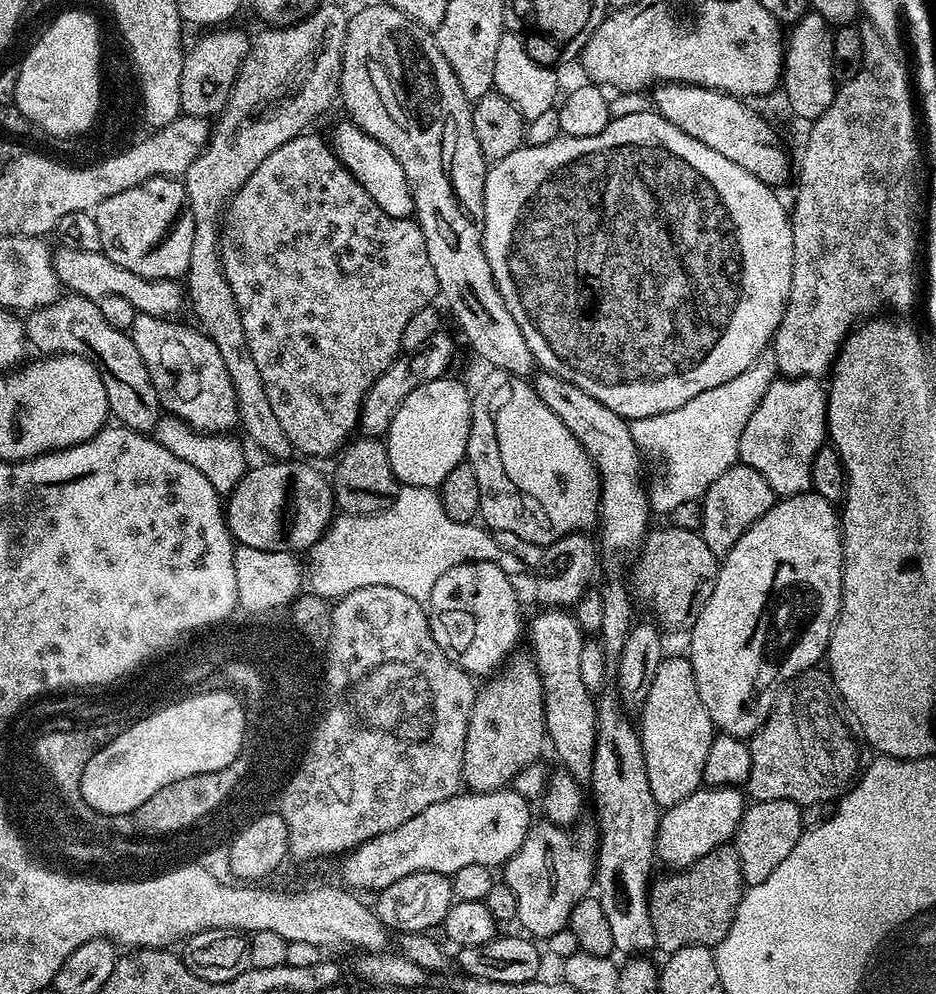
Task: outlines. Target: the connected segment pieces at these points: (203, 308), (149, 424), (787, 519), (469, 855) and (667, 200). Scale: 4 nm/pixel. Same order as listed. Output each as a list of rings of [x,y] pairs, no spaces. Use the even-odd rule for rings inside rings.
[[[328,4],[317,7],[315,10],[308,13],[303,20],[297,20],[295,24],[287,26],[272,26],[264,32],[260,37],[251,41],[246,58],[242,62],[242,66],[238,70],[238,78],[234,82],[232,87],[232,93],[230,98],[226,102],[223,112],[219,116],[215,117],[214,127],[211,129],[208,145],[204,147],[198,154],[198,158],[194,158],[192,165],[188,167],[187,172],[182,177],[182,183],[186,194],[188,195],[188,205],[190,206],[190,214],[194,218],[194,246],[190,249],[190,266],[188,267],[188,274],[186,277],[186,296],[190,301],[190,308],[193,308],[198,321],[199,327],[202,329],[204,335],[214,342],[214,346],[218,346],[218,354],[222,354],[222,362],[226,362],[226,374],[230,374],[230,382],[234,386],[234,394],[236,395],[236,409],[240,415],[238,421],[239,427],[244,427],[244,432],[249,441],[256,443],[261,447],[264,453],[267,453],[273,461],[287,461],[289,457],[293,455],[294,449],[291,442],[286,438],[286,430],[282,430],[282,425],[278,422],[278,417],[274,415],[274,410],[270,407],[270,398],[266,398],[266,386],[262,382],[262,374],[258,374],[258,366],[254,366],[254,358],[250,354],[250,346],[246,346],[246,334],[242,330],[242,318],[240,317],[240,311],[238,306],[234,302],[234,294],[230,290],[230,282],[226,282],[226,274],[222,270],[222,262],[220,261],[220,225],[222,223],[222,217],[225,208],[228,207],[228,201],[232,199],[232,195],[235,194],[242,186],[242,182],[246,182],[246,178],[250,178],[250,174],[254,174],[254,170],[258,170],[258,166],[262,162],[266,162],[266,158],[270,158],[270,154],[274,154],[274,150],[278,150],[278,146],[286,146],[286,142],[290,142],[293,138],[293,134],[303,133],[328,107],[333,103],[334,105],[338,100],[338,93],[340,90],[340,63],[342,62],[342,54],[344,53],[344,39],[346,38],[346,30],[348,29],[348,17],[347,11],[343,12],[340,8],[335,8],[334,5]],[[276,123],[278,127],[284,132],[263,132],[264,124]]]
[[[75,294],[61,295],[50,306],[36,308],[22,320],[24,334],[29,345],[37,348],[44,356],[81,356],[98,370],[102,386],[106,386],[108,410],[121,425],[136,432],[151,433],[162,417],[160,399],[150,382],[146,362],[138,354],[128,332],[118,330],[102,318],[102,310],[95,300]]]
[[[811,490],[799,492],[797,496],[785,496],[777,499],[772,508],[766,510],[766,514],[762,514],[762,518],[758,518],[758,522],[754,522],[754,526],[750,526],[750,530],[746,530],[746,534],[742,534],[742,538],[738,538],[738,542],[734,542],[732,549],[723,557],[716,574],[714,590],[691,625],[692,641],[689,642],[688,651],[686,651],[687,660],[692,664],[694,682],[698,686],[698,698],[702,700],[702,706],[706,708],[706,714],[712,719],[713,725],[723,735],[748,738],[759,729],[762,716],[761,713],[756,713],[760,708],[759,702],[756,701],[756,676],[772,671],[776,672],[780,682],[787,682],[815,669],[812,667],[819,660],[821,663],[825,659],[828,651],[828,635],[832,633],[832,626],[836,622],[836,616],[840,613],[840,583],[842,582],[843,565],[837,509],[832,502]]]
[[[501,790],[498,792],[470,792],[457,794],[442,802],[434,802],[434,806],[426,806],[422,814],[414,814],[410,822],[402,822],[394,830],[386,834],[378,834],[378,838],[370,838],[359,844],[353,852],[347,853],[339,861],[340,876],[349,889],[373,888],[379,890],[390,886],[390,882],[398,882],[398,878],[406,878],[406,874],[433,872],[451,877],[452,873],[462,870],[462,866],[503,866],[508,859],[522,846],[522,842],[530,834],[532,816],[528,813],[529,801],[523,800],[517,792]]]
[[[628,112],[617,120],[609,119],[606,130],[594,134],[594,138],[560,134],[546,145],[515,148],[485,171],[484,257],[502,302],[510,310],[510,318],[514,318],[522,338],[526,338],[526,346],[530,346],[533,361],[543,371],[578,386],[578,390],[586,390],[590,398],[602,402],[602,406],[610,406],[614,414],[631,422],[674,410],[702,394],[702,390],[714,390],[714,386],[738,378],[771,345],[772,335],[782,322],[792,273],[790,216],[772,192],[775,191],[769,185],[746,174],[746,170],[734,166],[734,162],[710,150],[710,146],[694,142],[690,134],[682,134],[658,112]]]

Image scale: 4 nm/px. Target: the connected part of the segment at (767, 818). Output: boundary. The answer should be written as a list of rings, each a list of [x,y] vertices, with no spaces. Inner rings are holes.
[[[757,800],[745,807],[734,837],[745,885],[751,886],[770,878],[770,874],[774,874],[774,866],[794,850],[794,842],[798,842],[802,831],[800,812],[801,805],[789,800]]]

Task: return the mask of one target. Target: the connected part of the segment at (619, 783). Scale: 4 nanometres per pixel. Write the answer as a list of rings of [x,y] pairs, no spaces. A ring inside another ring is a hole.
[[[601,699],[596,710],[596,745],[592,754],[590,785],[592,784],[592,804],[596,807],[596,828],[600,831],[600,837],[596,840],[596,848],[594,847],[594,895],[602,906],[602,914],[606,914],[606,926],[613,949],[617,953],[648,954],[648,951],[656,948],[648,913],[648,890],[650,877],[653,875],[656,824],[660,821],[660,812],[654,802],[654,794],[650,794],[637,725],[633,721],[631,724],[620,713],[621,705],[615,699],[612,700]]]

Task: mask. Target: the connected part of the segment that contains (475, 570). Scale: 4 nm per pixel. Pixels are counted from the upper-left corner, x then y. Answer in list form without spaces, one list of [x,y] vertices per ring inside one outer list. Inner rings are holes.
[[[478,561],[473,564],[456,565],[446,570],[438,578],[433,592],[427,598],[426,611],[432,637],[442,645],[445,652],[455,653],[456,643],[459,640],[468,648],[480,648],[480,652],[468,652],[458,660],[462,671],[473,677],[491,677],[509,659],[507,656],[515,650],[516,643],[520,640],[520,604],[516,601],[516,592],[512,589],[512,584],[513,581],[498,565],[488,561]]]

